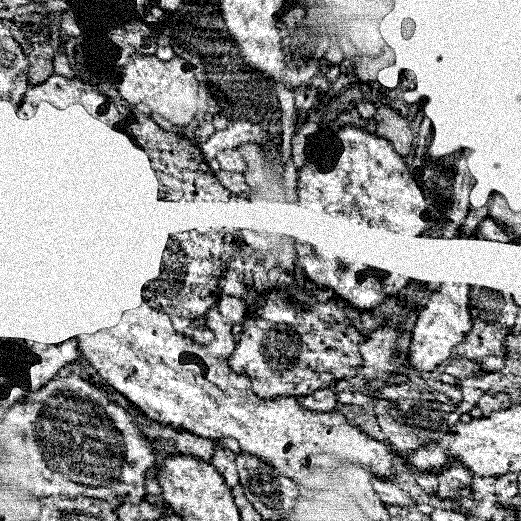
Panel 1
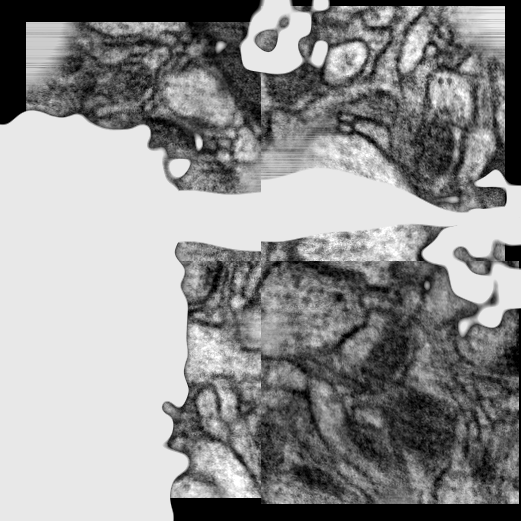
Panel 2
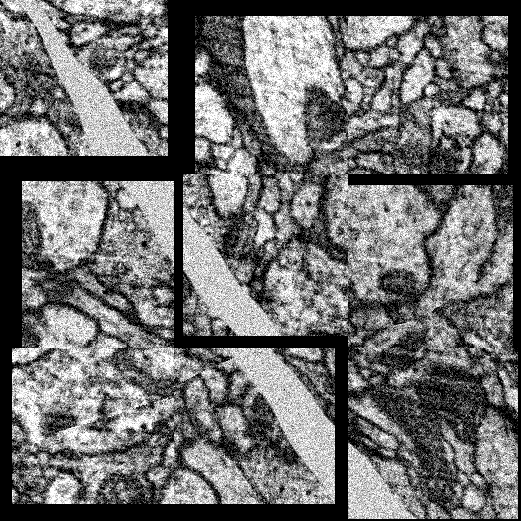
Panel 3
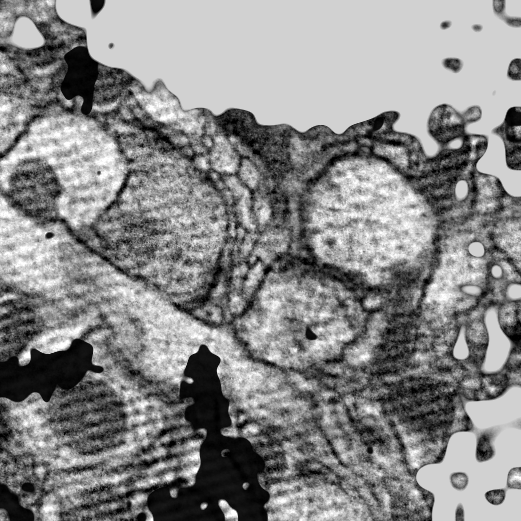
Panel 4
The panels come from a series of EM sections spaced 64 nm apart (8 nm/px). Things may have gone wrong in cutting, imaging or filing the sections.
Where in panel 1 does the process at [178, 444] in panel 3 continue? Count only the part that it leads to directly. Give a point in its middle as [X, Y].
[130, 515]

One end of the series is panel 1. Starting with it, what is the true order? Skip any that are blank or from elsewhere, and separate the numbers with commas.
1, 4, 2, 3

